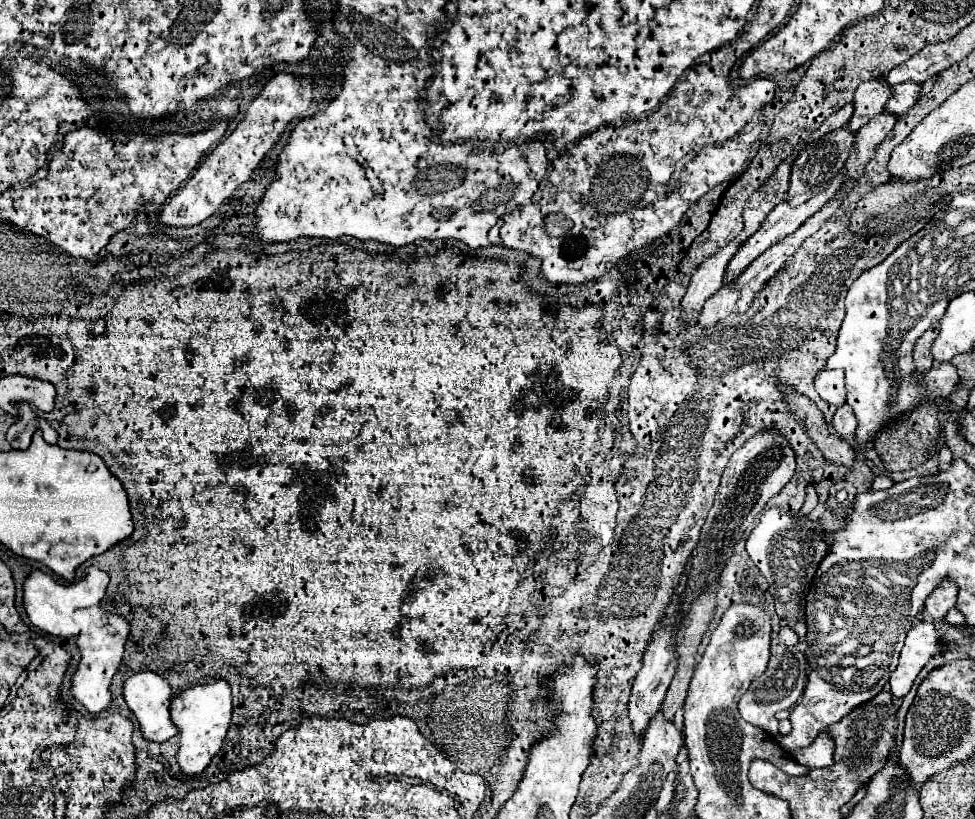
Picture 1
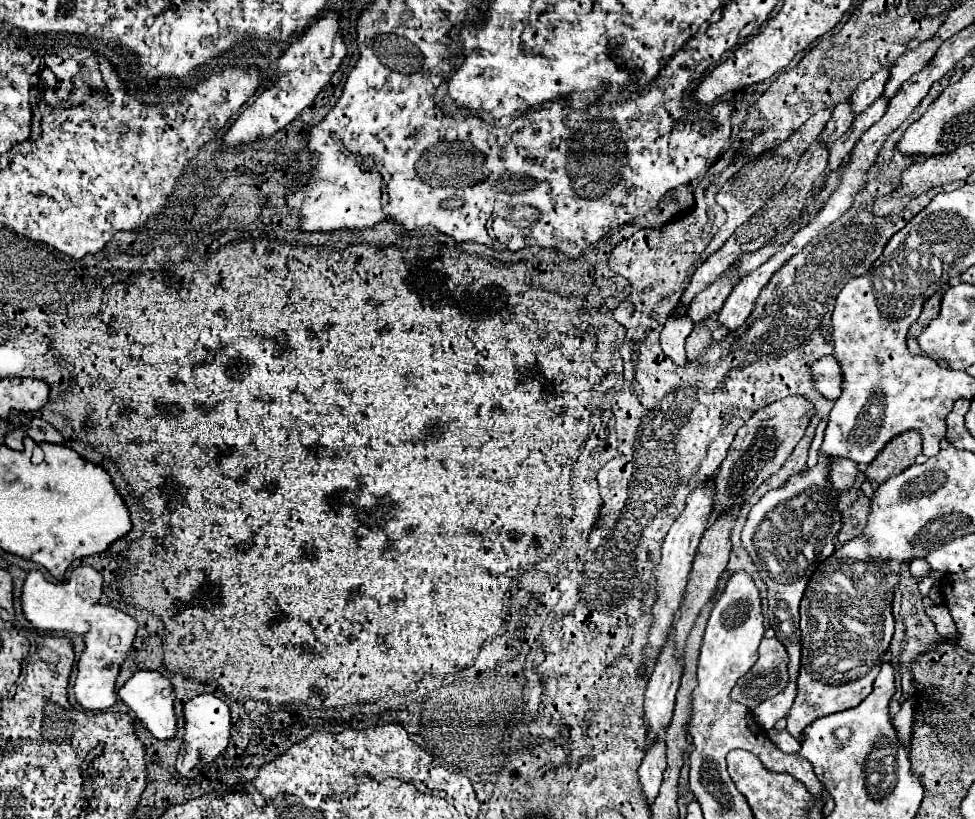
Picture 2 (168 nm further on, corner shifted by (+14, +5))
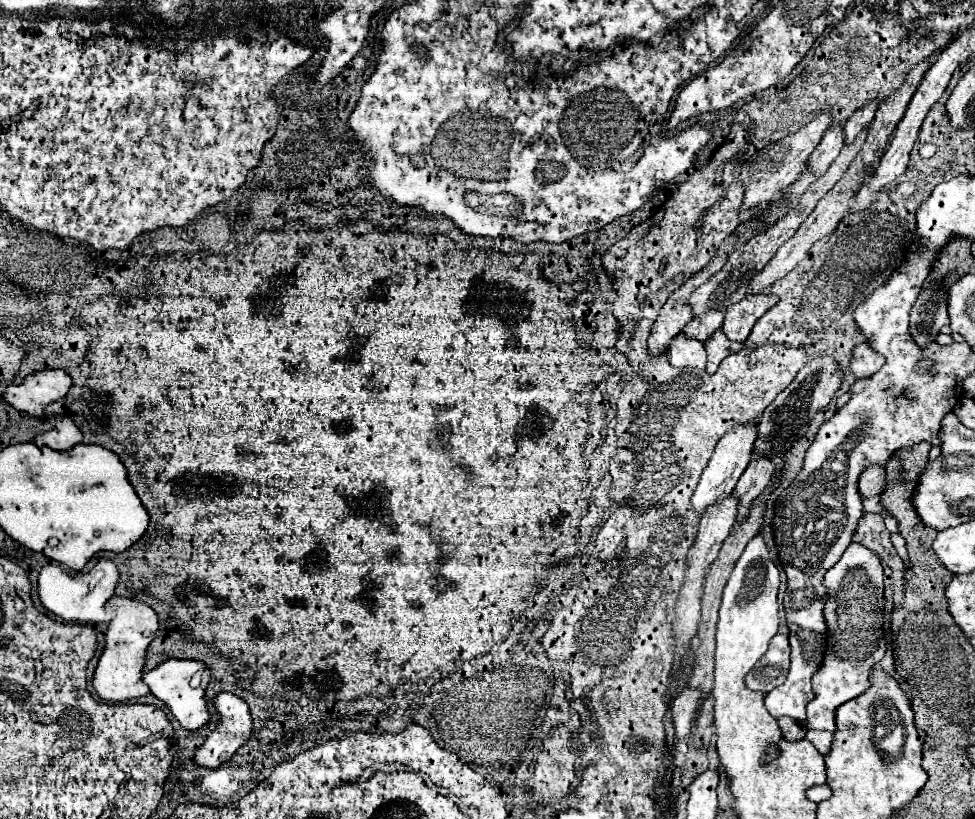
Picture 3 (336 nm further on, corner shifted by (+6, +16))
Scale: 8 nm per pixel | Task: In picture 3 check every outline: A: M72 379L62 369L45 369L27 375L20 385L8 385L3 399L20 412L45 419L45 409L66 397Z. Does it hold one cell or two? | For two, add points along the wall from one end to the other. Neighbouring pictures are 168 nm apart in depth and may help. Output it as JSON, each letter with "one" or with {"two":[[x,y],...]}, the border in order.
{"A":"one"}

